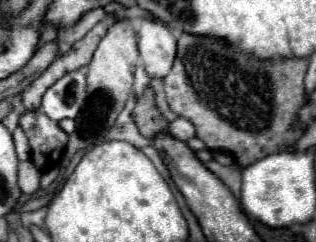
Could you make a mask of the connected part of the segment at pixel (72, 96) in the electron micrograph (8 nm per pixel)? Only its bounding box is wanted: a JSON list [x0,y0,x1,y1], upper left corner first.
[41,70,85,122]

